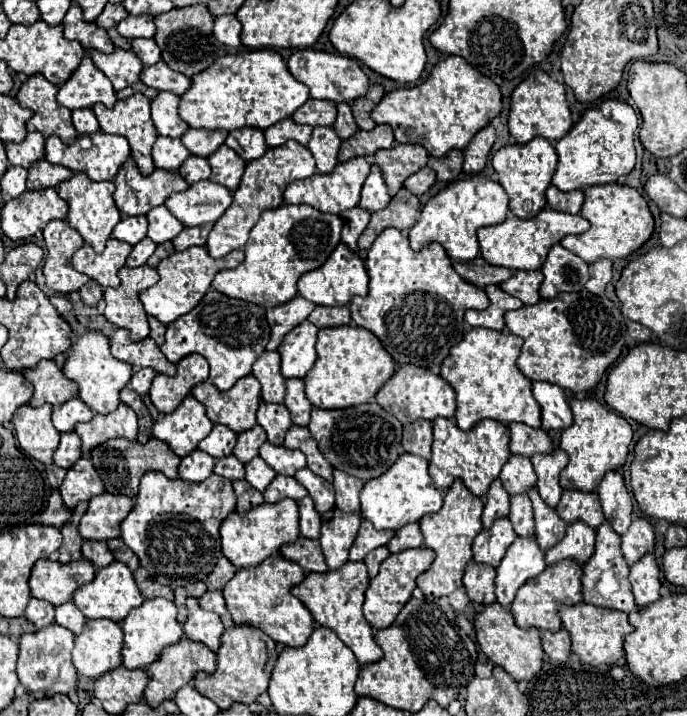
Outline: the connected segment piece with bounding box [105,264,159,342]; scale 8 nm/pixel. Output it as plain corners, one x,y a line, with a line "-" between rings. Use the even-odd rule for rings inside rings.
151,266
139,268
121,268
119,270
121,286
105,288
105,318
119,328
127,328
131,332
131,340
139,342
149,336
147,312
139,300
141,290
157,284
159,274

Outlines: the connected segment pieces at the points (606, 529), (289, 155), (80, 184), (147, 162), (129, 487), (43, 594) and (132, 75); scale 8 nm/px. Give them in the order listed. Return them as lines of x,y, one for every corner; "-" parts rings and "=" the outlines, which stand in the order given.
605,520
597,532
597,542
595,542
595,552
585,564
585,574
583,574
583,600
587,604
603,606
603,608
613,608
621,612
631,612
635,610
635,598
629,586
629,566
621,554
621,538
611,530
611,524
=
285,142
283,146
267,148
267,152
261,158
247,162
241,184
233,192
233,204
225,210
225,214
215,222
213,230
209,232
209,240
207,240
209,254
213,258
223,258
231,250
245,248
249,232
257,224
261,212
267,208
277,208
283,202
283,190
287,188
287,184
309,178
315,172
317,168
311,150
299,142
=
75,172
67,182
61,182
57,186
59,196
69,204
67,222
83,236
85,242
89,242
89,246
93,246
95,252
105,250
105,244
111,238
111,232
113,232
115,224
121,220
119,208
115,206
115,200
113,200
113,190
115,190
113,182
109,182
109,180
93,182
83,172
=
137,92
137,94
133,94
127,100
117,100
113,108
107,108
103,104
95,104
93,112
95,112
103,132
107,132
107,134
121,134
121,136
125,136
129,140
131,156
137,162
141,174
151,174
155,170
153,160
151,160
151,146
153,146
153,142
157,138
157,130
153,126
151,114
149,114
149,98
145,98
143,94
=
111,438
111,440
103,442
103,446
97,446
95,450
91,450
89,458
91,458
95,470
99,472
101,480
105,484
105,490
111,494
127,494
127,496
137,494
139,478
147,470
159,470
167,478
177,478
177,468
181,462
181,458
175,458
175,454
171,454
167,442
159,442
157,438
149,438
147,444
127,442
125,438
=
81,558
79,562
61,564
57,560
39,560
29,578
31,594
35,598
47,600
55,606
67,602
73,598
73,592
91,582
95,576
95,566
87,562
87,558
=
115,48
111,54
103,54
99,50
89,50
89,56
93,58
95,66
111,80
115,90
127,88
133,82
137,82
139,74
143,70
143,64
139,62
139,56
133,50

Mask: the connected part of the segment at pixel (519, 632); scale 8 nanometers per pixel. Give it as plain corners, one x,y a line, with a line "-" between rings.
499,602
493,604
483,604
483,610
475,614
475,636
477,642
483,650
483,654
497,666
505,668
515,680
531,680
533,676
539,674
543,666
543,648
541,648
541,638
539,630
523,630
515,624
513,614
509,610
503,610

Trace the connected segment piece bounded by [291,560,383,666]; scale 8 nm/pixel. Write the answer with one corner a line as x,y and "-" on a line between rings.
349,560
339,570
327,570
323,574
305,574
303,582
291,588
291,594
295,594
309,608
317,624
329,626
331,630
337,632
337,636
353,650
361,666
367,662
375,662
383,656
381,648
373,640
373,628
369,622
365,622
363,616
363,600
367,586
369,586
367,566
363,562

